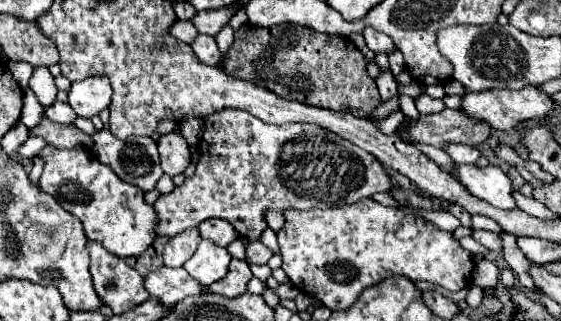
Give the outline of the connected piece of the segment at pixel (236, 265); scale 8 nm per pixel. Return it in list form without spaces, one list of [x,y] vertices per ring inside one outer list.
[[[232,259],[230,267],[228,267],[228,275],[224,279],[220,279],[218,283],[206,287],[204,291],[222,295],[226,299],[236,299],[242,293],[246,293],[246,285],[250,279],[252,279],[252,273],[250,273],[248,263],[240,261],[240,259]]]

